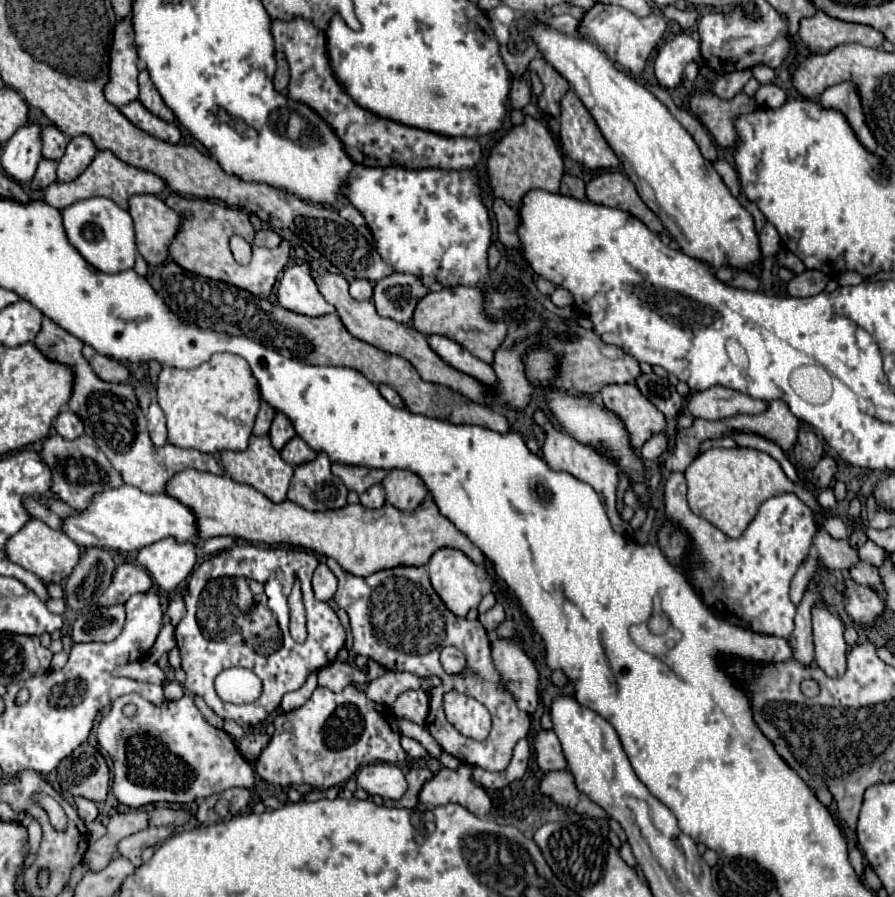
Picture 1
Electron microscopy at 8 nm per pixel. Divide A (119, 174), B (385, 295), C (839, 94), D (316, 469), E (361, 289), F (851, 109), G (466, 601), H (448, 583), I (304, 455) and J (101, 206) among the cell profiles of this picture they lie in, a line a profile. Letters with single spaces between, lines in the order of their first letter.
A
B
C F
D
E
G H
I
J

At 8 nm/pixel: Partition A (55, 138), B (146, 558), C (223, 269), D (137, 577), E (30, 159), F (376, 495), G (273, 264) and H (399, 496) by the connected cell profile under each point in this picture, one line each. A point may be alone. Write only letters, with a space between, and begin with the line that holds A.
A
B
C G
D
E
F
H

